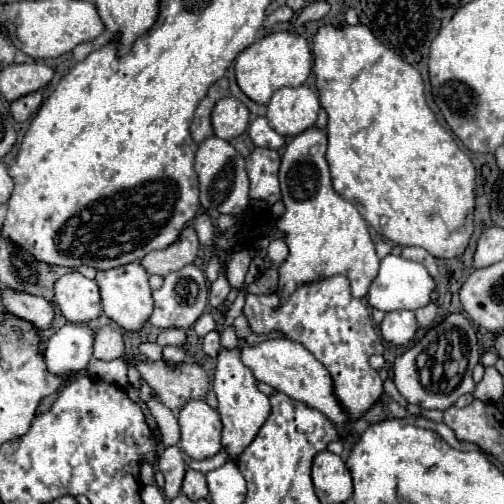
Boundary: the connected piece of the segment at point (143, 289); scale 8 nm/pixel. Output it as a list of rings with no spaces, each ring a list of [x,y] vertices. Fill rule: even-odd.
[[[127,264],[125,268],[113,268],[109,272],[97,272],[97,284],[101,288],[103,312],[115,320],[127,332],[139,332],[153,312],[153,296],[147,282],[147,272],[141,264]]]

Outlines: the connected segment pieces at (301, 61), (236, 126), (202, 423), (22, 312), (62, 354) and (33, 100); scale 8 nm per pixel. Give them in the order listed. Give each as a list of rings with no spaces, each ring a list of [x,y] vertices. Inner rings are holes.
[[[273,32],[263,40],[257,40],[235,60],[235,74],[239,88],[257,104],[269,104],[271,96],[283,86],[301,86],[313,66],[313,54],[307,38],[295,32]]]
[[[227,96],[215,104],[211,122],[213,122],[215,136],[231,142],[233,138],[237,138],[239,134],[243,134],[247,130],[249,110],[241,100]]]
[[[189,400],[179,412],[181,450],[193,460],[205,460],[221,450],[221,420],[205,400]]]
[[[3,288],[3,304],[13,316],[31,322],[37,330],[47,330],[53,324],[55,310],[45,298]]]
[[[65,324],[45,344],[47,370],[63,380],[87,368],[93,356],[93,332],[85,324]]]
[[[33,92],[33,94],[23,96],[21,100],[13,102],[11,104],[11,114],[13,114],[13,118],[17,122],[27,122],[37,112],[41,102],[43,102],[43,94],[41,92]]]

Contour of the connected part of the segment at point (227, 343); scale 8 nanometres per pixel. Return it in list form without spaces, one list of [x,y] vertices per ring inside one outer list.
[[[233,328],[223,330],[223,332],[221,332],[221,348],[231,350],[231,348],[237,348],[237,346],[239,346],[239,338],[235,336],[235,330],[233,330]]]

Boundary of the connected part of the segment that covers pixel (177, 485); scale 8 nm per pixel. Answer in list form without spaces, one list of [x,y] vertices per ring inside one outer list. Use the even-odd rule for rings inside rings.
[[[177,446],[165,448],[159,458],[157,458],[159,470],[165,474],[165,488],[163,494],[167,500],[173,500],[179,492],[181,492],[181,482],[185,476],[185,462],[183,462],[183,454]]]

